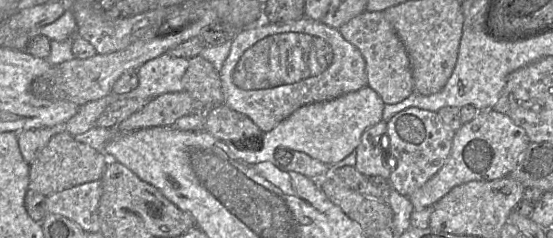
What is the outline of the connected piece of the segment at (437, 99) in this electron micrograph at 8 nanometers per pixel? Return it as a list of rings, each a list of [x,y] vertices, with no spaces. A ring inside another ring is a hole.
[[[465,27],[459,44],[458,57],[456,65],[445,87],[438,93],[432,95],[421,95],[417,92],[411,93],[406,99],[396,104],[385,104],[382,121],[388,122],[395,114],[405,109],[416,107],[427,111],[438,112],[444,107],[462,108],[466,105],[472,105],[479,111],[487,111],[494,107],[500,98],[508,76],[521,67],[508,68],[508,65],[495,63],[494,69],[490,69],[490,56],[483,54],[482,71],[477,72],[477,66],[471,64],[471,47],[474,45],[473,29]]]

